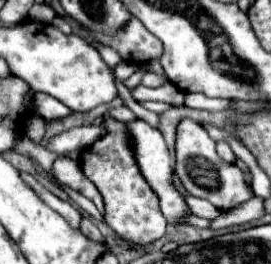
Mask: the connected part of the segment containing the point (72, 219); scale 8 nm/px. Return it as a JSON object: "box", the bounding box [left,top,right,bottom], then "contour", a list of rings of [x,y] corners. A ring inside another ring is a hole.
{"box":[21,173,83,231],"contour":[[[23,173],[21,179],[23,179],[23,181],[37,193],[37,197],[39,197],[45,205],[49,205],[51,209],[55,209],[55,211],[57,211],[57,213],[59,213],[59,215],[61,215],[73,229],[79,231],[79,225],[81,225],[81,219],[83,219],[83,217],[81,217],[81,213],[79,213],[71,203],[61,201],[59,197],[55,197],[53,193],[49,193],[49,191],[47,191],[47,189],[45,189],[33,175],[29,175],[29,173]]]}

